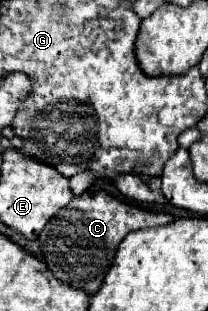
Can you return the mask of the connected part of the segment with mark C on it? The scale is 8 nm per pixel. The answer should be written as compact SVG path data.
M96 187L87 189L82 197L83 209L66 209L66 207L60 209L56 217L52 217L46 223L38 241L40 241L42 259L48 265L48 269L54 273L54 277L64 281L66 285L72 285L74 289L82 289L92 295L100 289L104 275L108 273L114 261L118 245L128 233L146 227L168 225L172 217L132 207Z

